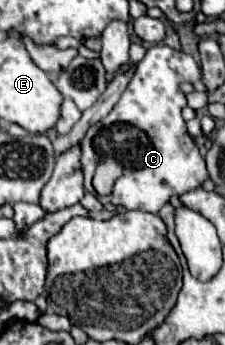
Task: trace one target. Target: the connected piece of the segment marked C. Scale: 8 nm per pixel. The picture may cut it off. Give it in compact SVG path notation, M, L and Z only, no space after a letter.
M165 44L147 48L147 54L141 62L135 66L129 62L123 64L119 74L131 68L133 76L115 108L103 120L93 124L79 144L81 170L85 176L85 190L95 194L91 178L95 174L95 166L99 164L99 154L111 154L111 158L123 166L123 174L117 178L113 192L109 196L99 196L99 200L103 204L123 206L127 210L145 210L157 214L173 196L183 196L209 178L205 160L199 154L195 140L187 134L185 120L181 118L187 98L179 84L193 82L195 88L203 88L201 68L193 56L173 50Z

